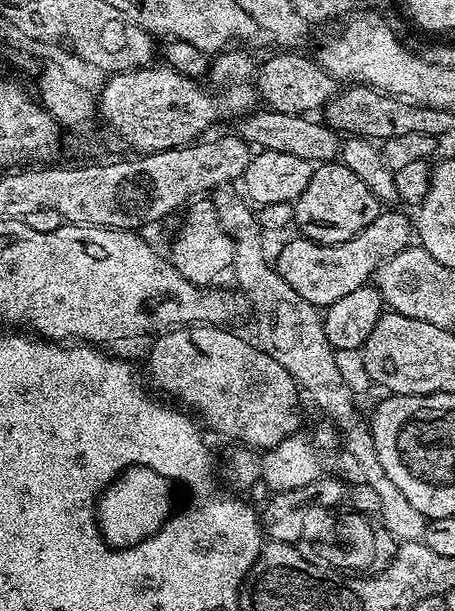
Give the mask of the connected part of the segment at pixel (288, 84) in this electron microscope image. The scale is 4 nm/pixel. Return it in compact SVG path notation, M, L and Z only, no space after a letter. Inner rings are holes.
M292 49L285 50L284 55L272 55L265 63L257 66L254 76L256 94L265 108L286 113L287 115L308 115L319 112L329 99L335 97L338 81L328 75L311 54L295 55Z

